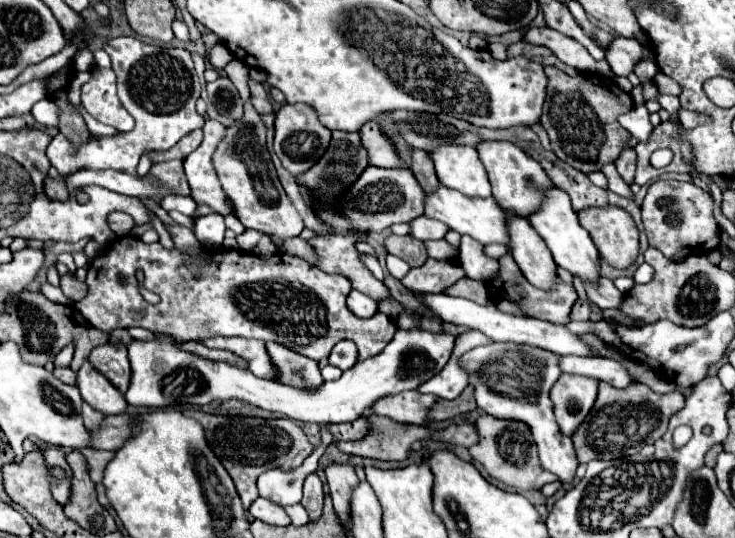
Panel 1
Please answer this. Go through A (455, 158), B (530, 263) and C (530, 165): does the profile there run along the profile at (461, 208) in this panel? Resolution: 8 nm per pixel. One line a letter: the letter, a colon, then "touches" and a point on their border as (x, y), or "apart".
A: touches (462, 192)
B: touches (506, 228)
C: touches (497, 203)

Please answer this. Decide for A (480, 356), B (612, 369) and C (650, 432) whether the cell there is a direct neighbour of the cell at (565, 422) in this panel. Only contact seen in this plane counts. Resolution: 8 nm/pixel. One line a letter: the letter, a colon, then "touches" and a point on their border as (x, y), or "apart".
A: touches (553, 409)
B: touches (583, 375)
C: touches (589, 411)

